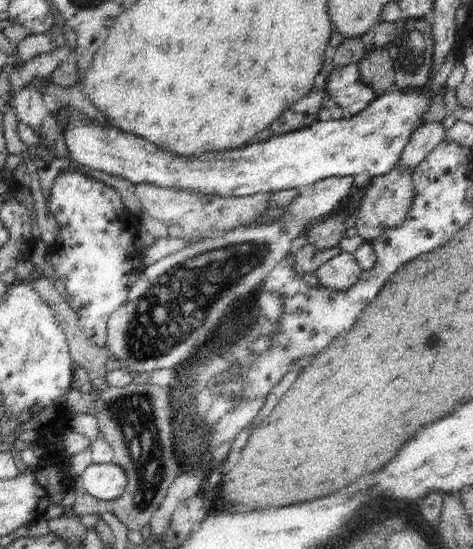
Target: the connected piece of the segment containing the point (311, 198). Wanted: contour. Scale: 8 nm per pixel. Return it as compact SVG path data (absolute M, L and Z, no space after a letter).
M334 176L318 183L298 190L298 194L289 203L282 206L284 218L280 222L254 223L246 226L238 226L227 232L215 233L200 241L194 240L184 249L168 255L152 265L146 266L138 275L138 279L130 287L126 301L116 311L110 314L107 321L107 340L104 347L110 358L118 362L127 362L127 369L136 375L144 372L153 372L159 369L176 368L184 362L192 351L206 341L206 337L216 329L218 321L224 317L224 311L228 305L238 299L240 295L246 295L254 291L265 277L288 255L290 243L295 237L305 235L305 227L310 227L321 217L330 214L340 202L348 197L350 189L360 179L355 176Z

